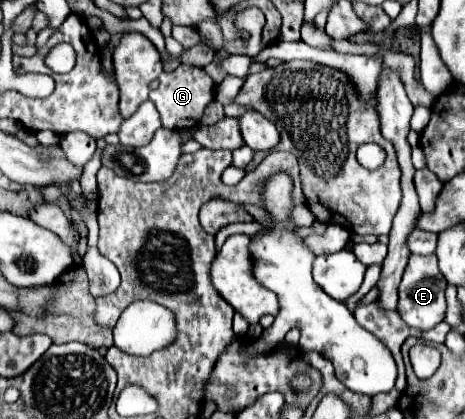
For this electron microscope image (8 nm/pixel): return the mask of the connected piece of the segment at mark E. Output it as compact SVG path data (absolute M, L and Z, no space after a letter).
M410 255L408 267L404 271L402 283L400 283L400 301L398 301L398 313L402 317L402 321L410 327L416 329L432 329L434 325L438 325L444 319L446 313L446 297L444 297L444 289L446 289L446 281L444 275L440 273L438 265L436 265L436 255Z

